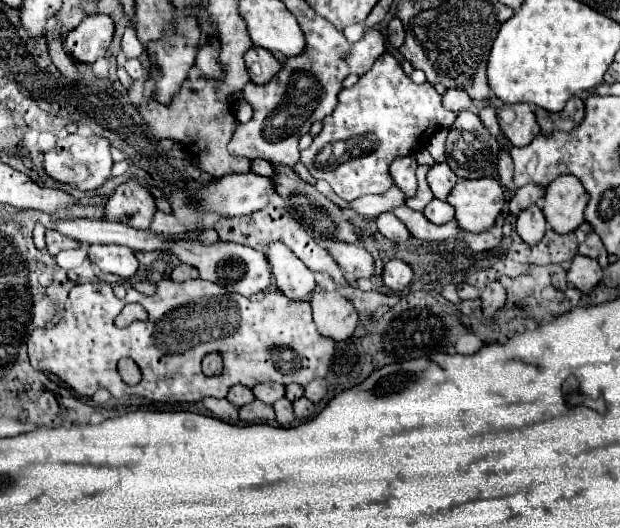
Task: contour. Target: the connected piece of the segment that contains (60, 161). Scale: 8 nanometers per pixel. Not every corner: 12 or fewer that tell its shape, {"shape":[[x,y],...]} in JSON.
{"shape":[[62,134],[44,172],[82,192],[110,178],[110,142]]}

